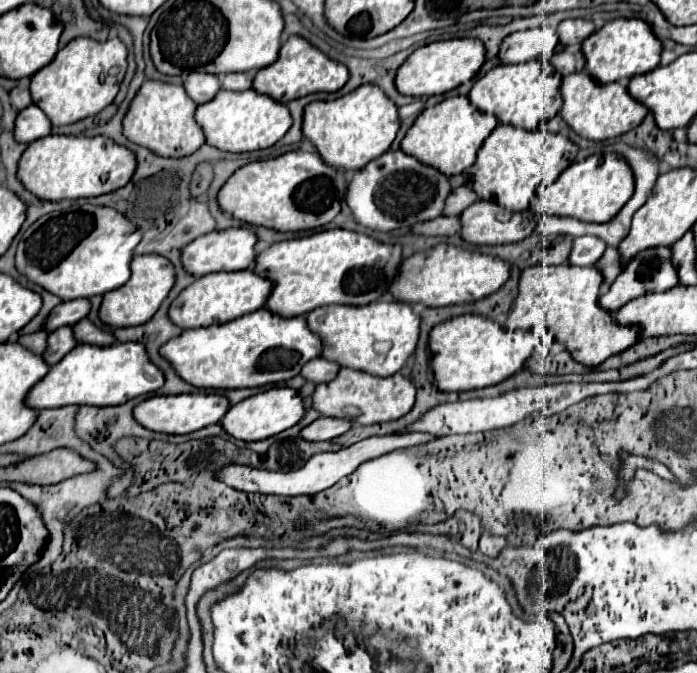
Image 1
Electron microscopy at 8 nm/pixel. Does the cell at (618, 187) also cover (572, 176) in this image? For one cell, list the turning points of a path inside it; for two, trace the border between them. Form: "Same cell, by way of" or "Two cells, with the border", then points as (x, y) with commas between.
Same cell, by way of (614, 192), (583, 183)

